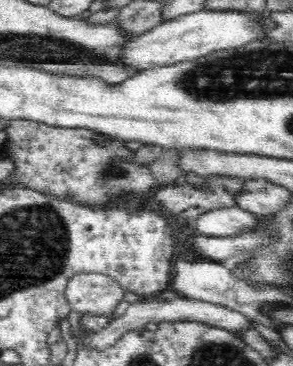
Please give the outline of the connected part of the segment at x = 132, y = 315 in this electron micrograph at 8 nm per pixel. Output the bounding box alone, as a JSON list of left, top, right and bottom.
[84,296,255,348]

